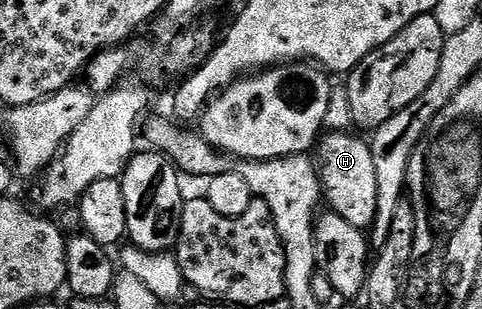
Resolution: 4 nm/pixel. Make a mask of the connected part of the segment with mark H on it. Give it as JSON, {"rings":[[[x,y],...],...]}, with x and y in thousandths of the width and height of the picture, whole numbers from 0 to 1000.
{"rings":[[[683,427],[662,460],[660,557],[670,634],[685,660],[687,686],[710,696],[718,722],[763,748],[778,731],[784,696],[784,563],[776,557],[772,472],[747,443],[728,443],[728,427]]]}

